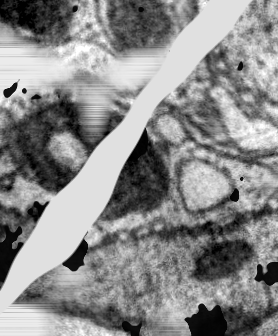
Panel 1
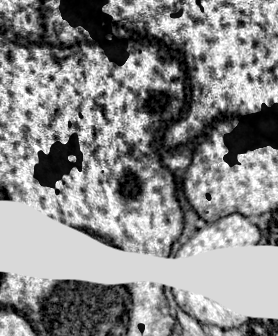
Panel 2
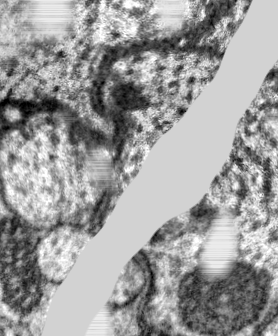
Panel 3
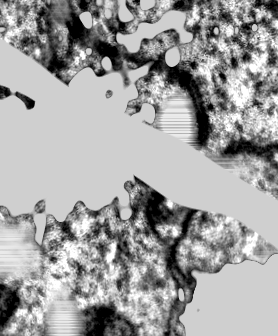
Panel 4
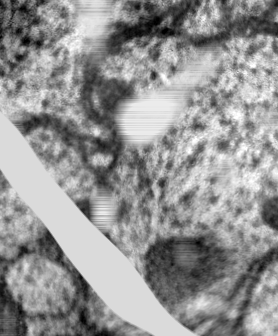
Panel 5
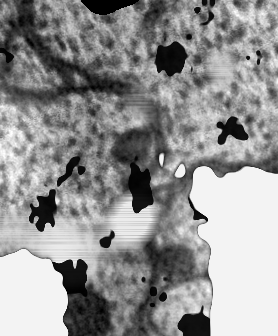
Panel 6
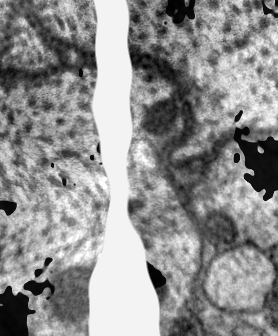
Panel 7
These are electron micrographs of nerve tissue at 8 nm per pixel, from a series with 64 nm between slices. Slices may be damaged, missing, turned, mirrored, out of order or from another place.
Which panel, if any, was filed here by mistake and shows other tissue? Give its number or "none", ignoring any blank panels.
1

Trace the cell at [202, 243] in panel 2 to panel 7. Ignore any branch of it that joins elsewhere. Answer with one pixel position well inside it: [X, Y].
[240, 280]

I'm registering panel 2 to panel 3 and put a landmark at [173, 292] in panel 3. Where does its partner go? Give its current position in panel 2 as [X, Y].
[137, 303]

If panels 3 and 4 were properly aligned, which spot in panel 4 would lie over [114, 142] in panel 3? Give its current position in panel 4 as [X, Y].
[158, 218]

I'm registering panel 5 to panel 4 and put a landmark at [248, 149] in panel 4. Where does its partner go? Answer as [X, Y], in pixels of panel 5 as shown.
[38, 123]

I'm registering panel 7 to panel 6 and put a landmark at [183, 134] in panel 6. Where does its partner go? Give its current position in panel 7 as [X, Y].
[212, 103]

